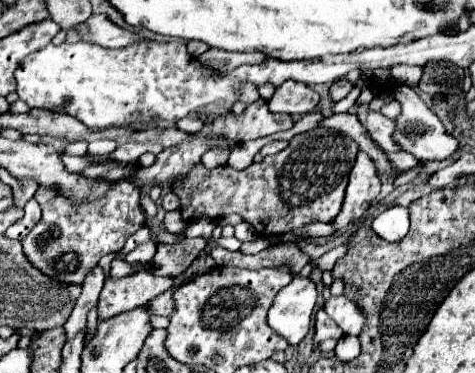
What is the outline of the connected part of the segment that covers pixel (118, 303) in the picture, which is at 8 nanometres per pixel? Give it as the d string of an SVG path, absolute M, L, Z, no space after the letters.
M148 270L134 272L132 276L114 278L108 276L98 298L98 318L106 320L126 310L144 306L158 294L166 292L172 286L170 278L160 278Z

